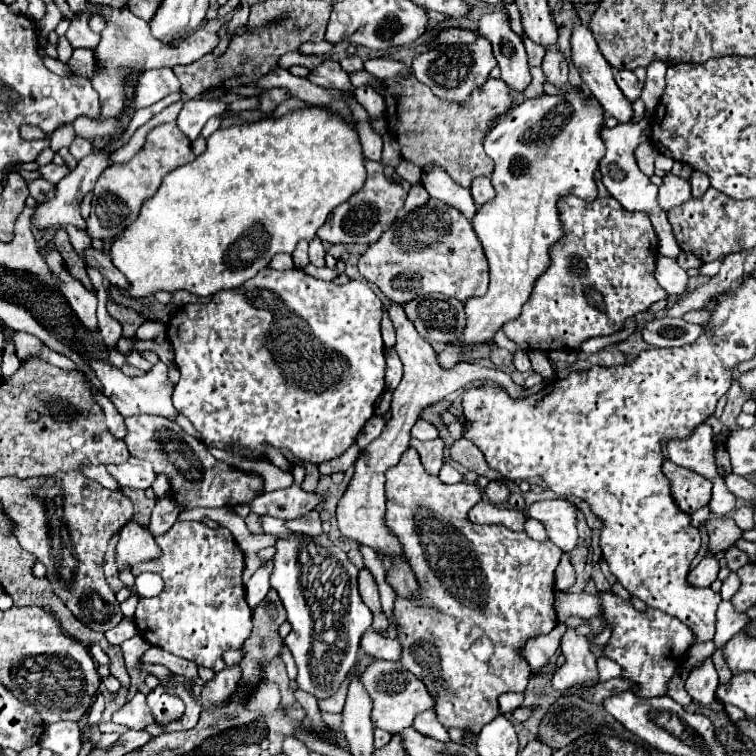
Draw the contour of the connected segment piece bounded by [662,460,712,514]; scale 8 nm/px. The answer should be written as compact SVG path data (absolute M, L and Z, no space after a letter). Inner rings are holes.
M670 460L664 462L662 470L672 482L672 496L680 506L680 510L684 510L686 514L692 514L710 502L710 494L712 494L710 480Z

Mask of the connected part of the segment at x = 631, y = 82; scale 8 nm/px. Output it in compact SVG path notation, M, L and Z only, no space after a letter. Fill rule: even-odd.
M618 70L616 72L616 84L620 86L620 90L624 92L624 96L630 102L634 102L640 96L640 92L642 92L642 82L630 70Z

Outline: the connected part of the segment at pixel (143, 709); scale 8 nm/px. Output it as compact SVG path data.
M136 692L136 696L126 702L116 714L112 716L112 722L124 724L132 730L142 730L154 722L154 716L146 704L146 696L142 692Z

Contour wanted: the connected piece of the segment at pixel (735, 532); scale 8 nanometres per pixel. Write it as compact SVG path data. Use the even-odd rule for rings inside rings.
M730 516L708 520L706 530L708 530L708 536L710 536L710 548L708 550L714 550L714 554L718 554L720 550L726 550L742 534L738 524Z

